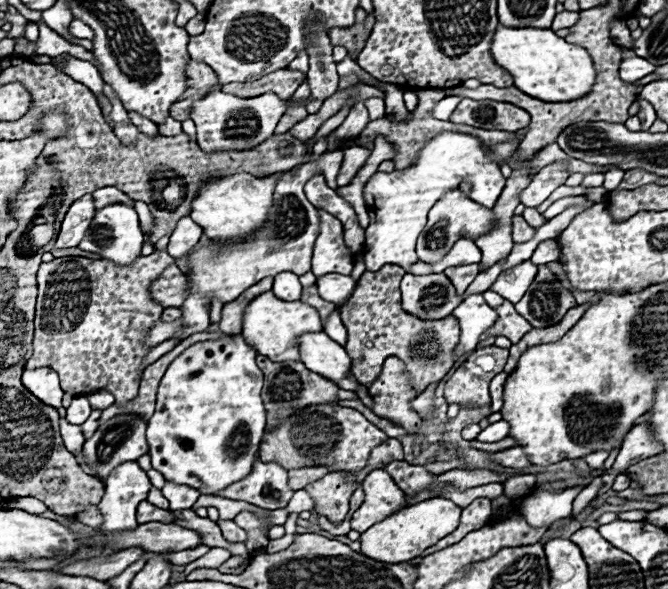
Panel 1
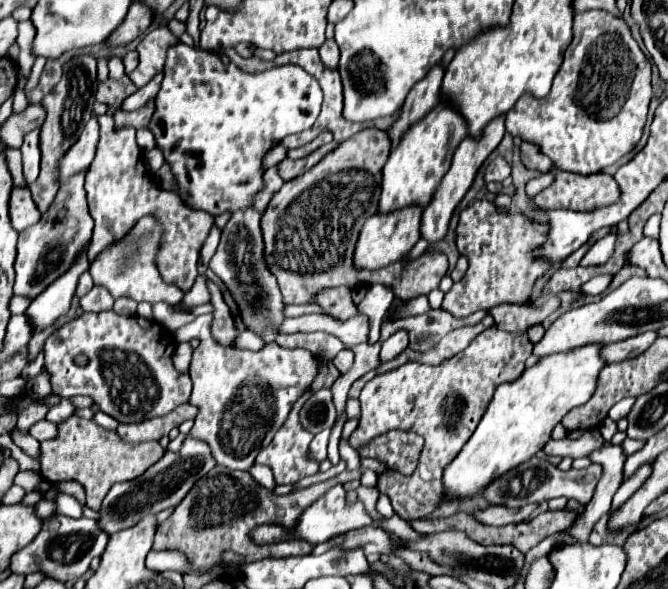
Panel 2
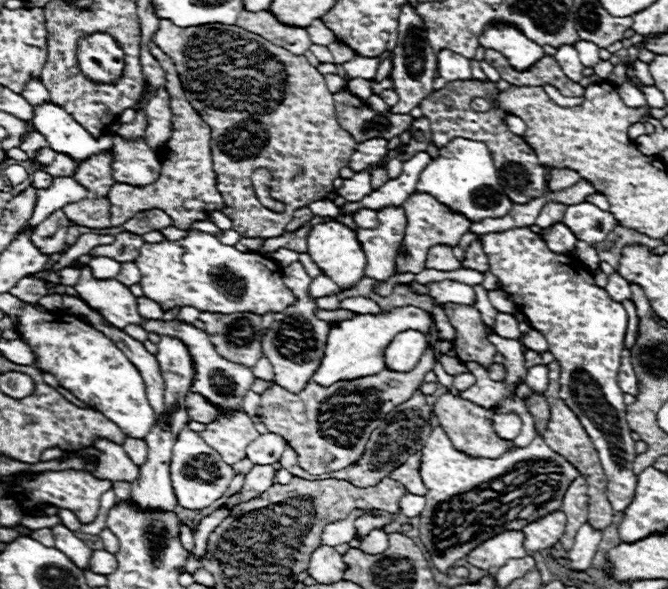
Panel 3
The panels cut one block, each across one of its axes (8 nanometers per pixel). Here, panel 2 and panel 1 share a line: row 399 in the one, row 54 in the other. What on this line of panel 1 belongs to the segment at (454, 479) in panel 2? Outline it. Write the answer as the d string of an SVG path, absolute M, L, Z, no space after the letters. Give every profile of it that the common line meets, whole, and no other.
M498 26L496 36L492 40L492 56L498 62L498 66L506 68L512 78L514 78L514 86L518 90L522 90L524 94L544 100L544 102L570 102L570 100L578 100L582 96L586 96L592 86L596 84L596 68L594 62L588 54L586 48L576 46L576 44L568 44L564 38L558 38L554 34L554 30L550 28L506 28L506 26Z

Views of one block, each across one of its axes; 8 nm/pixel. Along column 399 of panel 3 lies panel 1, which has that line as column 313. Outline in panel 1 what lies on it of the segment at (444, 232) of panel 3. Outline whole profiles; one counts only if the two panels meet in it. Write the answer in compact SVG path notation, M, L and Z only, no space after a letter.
M320 212L320 236L314 246L312 258L312 272L316 278L324 274L350 274L354 260L344 242L344 228L342 222L326 212Z

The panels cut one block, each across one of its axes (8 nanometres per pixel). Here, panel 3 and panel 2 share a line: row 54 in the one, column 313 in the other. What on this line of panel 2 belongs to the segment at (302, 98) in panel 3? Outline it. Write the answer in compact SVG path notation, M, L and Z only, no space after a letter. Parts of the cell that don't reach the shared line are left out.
M368 128L352 138L344 140L334 152L324 156L318 166L314 166L310 172L304 172L298 176L298 180L286 182L270 200L266 212L262 214L260 228L264 238L264 250L266 250L266 264L270 272L276 276L276 282L282 292L284 304L312 304L312 296L326 288L346 286L350 290L356 288L368 288L372 284L384 284L388 286L396 298L410 300L418 296L426 296L428 292L436 290L442 276L448 270L448 258L442 252L424 252L416 260L398 260L382 270L358 270L354 266L354 248L360 234L362 224L366 218L374 216L378 212L378 200L382 192L382 166L386 164L390 156L390 136L384 130Z

